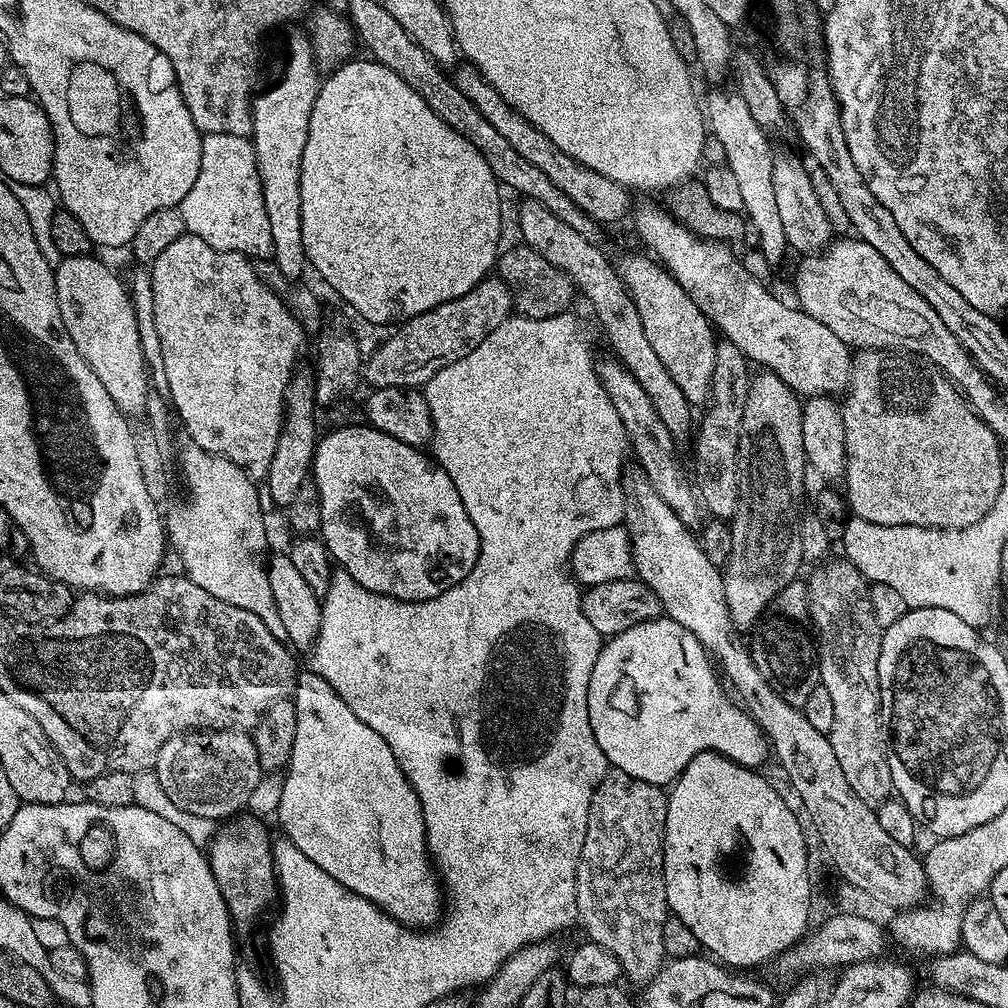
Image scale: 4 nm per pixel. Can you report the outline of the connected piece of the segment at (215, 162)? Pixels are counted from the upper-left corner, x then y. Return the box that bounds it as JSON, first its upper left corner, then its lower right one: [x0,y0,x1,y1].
[178,134,274,261]

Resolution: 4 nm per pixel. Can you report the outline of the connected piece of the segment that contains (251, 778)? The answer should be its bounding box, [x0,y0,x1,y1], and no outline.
[154,730,262,822]

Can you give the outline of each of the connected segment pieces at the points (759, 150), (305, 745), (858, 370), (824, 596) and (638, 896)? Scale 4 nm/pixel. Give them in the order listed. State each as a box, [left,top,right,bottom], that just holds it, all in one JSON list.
[[706,92,789,264],[280,670,446,930],[842,348,1006,528],[806,558,894,809],[576,770,670,986]]

